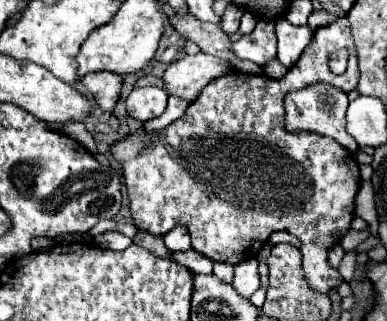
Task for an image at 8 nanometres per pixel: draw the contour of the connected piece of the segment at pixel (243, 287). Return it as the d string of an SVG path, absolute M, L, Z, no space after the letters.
M241 262L234 265L233 288L241 298L249 300L251 294L259 288L258 263Z

